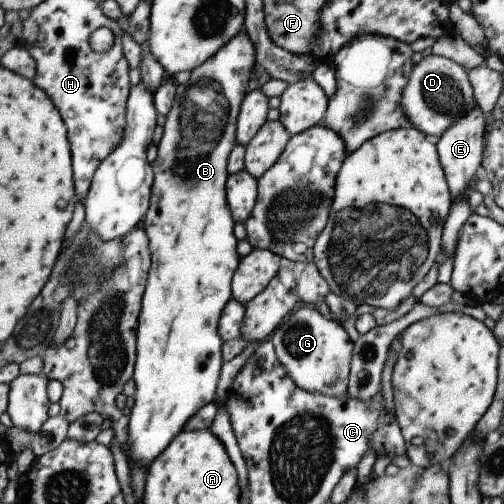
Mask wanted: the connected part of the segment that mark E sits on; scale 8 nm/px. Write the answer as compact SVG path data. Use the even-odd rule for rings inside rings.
M474 105L463 117L455 120L436 140L437 151L451 192L451 198L464 195L475 181L476 168L483 159L485 124L482 109Z

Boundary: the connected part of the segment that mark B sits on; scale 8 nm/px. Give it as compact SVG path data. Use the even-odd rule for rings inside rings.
M245 28L233 36L226 44L223 44L214 56L211 56L204 64L194 68L190 74L190 79L177 86L176 98L167 114L167 120L164 124L163 135L157 144L157 157L152 165L153 185L151 186L150 204L147 213L144 215L144 230L149 238L150 252L152 252L152 264L148 273L148 284L146 284L146 292L143 294L141 311L138 319L137 328L137 355L135 360L135 371L133 379L136 384L136 393L133 395L135 404L131 408L128 417L129 441L131 444L131 454L128 455L130 461L137 465L148 468L151 462L170 444L176 432L182 431L184 423L196 414L200 408L206 406L209 402L213 402L215 398L216 386L218 386L218 378L220 378L220 369L222 368L222 344L224 341L220 338L217 331L218 321L222 310L226 303L233 298L231 293L231 280L233 279L235 270L238 268L240 257L238 250L238 240L234 236L234 223L232 213L226 196L226 181L228 178L227 162L229 154L232 152L234 145L237 143L236 123L237 116L241 109L242 101L247 95L246 86L254 72L254 66L257 63L257 52L250 35Z

